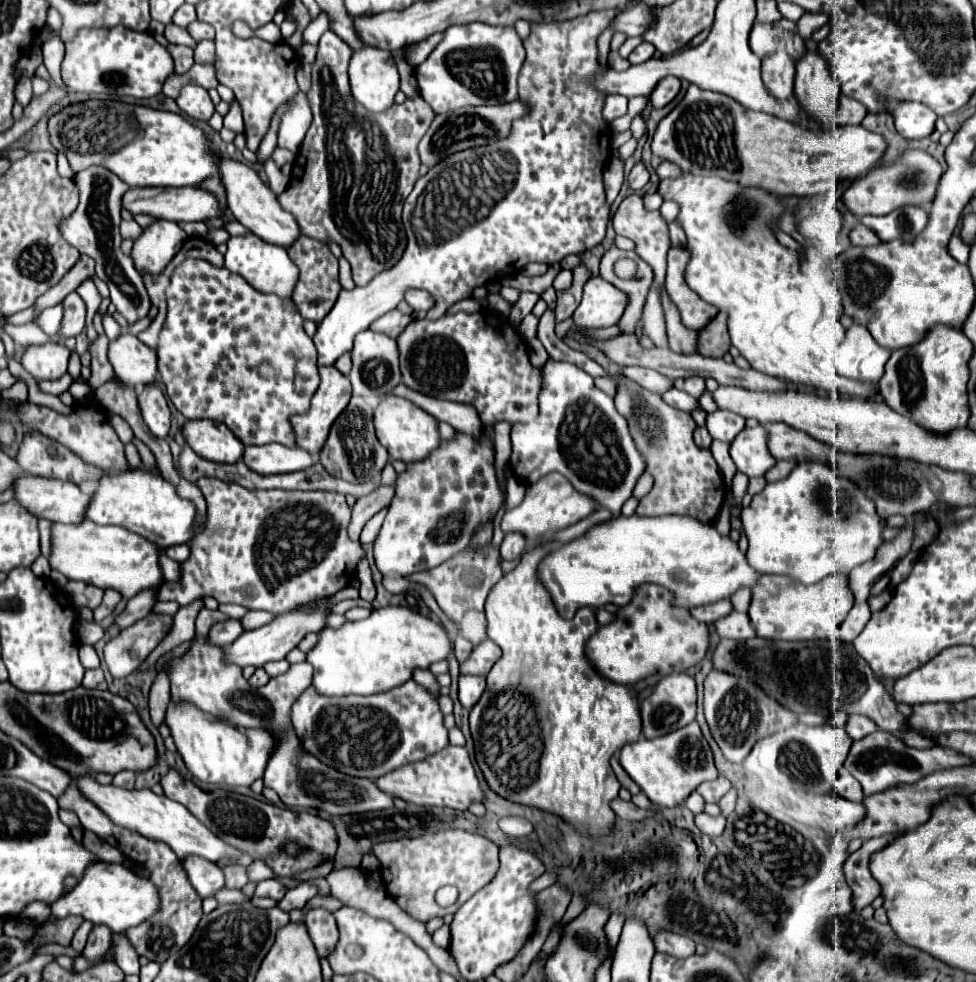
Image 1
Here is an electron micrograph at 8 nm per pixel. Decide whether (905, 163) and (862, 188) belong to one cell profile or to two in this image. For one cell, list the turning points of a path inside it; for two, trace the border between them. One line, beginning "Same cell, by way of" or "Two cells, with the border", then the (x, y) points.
Same cell, by way of (883, 175)

